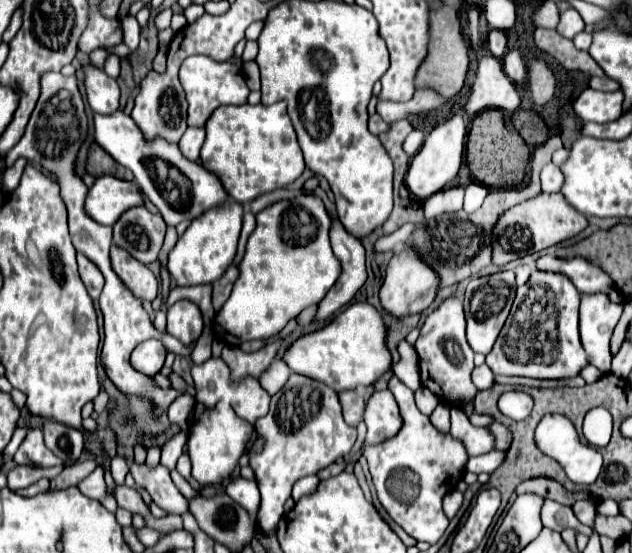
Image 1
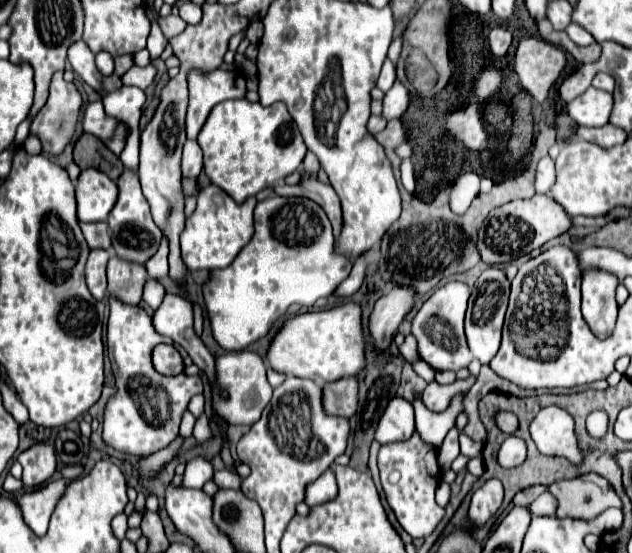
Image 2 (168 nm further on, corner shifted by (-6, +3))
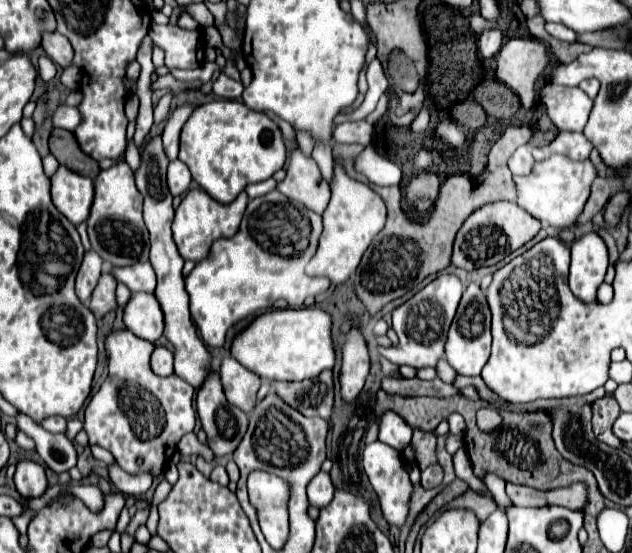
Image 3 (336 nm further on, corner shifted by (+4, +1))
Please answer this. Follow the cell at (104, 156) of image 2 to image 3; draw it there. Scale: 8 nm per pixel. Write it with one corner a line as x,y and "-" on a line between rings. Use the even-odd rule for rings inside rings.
54,128
50,132
50,138
48,138
48,146
50,146
50,154
66,168
70,168
72,172
76,174
82,174
82,176
88,176
88,178
96,178
100,168
98,168
98,162
92,160
90,156
86,156
80,146
76,144
76,138
72,132
68,130
60,130
60,128

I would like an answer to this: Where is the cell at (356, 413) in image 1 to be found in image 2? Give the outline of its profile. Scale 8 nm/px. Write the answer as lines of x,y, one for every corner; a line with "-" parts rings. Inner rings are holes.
342,378
324,386
324,406
328,414
350,418
358,410
358,378

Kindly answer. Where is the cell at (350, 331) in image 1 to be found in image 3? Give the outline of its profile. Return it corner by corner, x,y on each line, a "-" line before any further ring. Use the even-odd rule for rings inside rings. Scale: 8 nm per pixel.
320,308
270,310
256,316
230,346
230,356
264,380
306,380
334,366
330,316

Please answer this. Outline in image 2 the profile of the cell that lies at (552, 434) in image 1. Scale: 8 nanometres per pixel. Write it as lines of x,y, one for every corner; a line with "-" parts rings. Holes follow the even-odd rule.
548,406
532,420
530,434
542,454
562,456
574,462
574,466
580,466
584,462
584,454
578,446
574,426
574,420
566,410
558,406

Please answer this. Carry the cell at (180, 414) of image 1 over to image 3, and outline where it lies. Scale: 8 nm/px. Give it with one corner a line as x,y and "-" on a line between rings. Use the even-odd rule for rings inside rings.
192,432
186,434
186,436
182,436
182,440
180,440
180,444
178,444
178,452
180,452
182,456
200,454
200,456
205,458
208,462
211,462
214,459
214,454
209,446
198,442
198,438
196,438

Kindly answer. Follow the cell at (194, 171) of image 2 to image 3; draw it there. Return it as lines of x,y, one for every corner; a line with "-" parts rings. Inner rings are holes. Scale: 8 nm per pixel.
180,160
170,162
170,166
168,166
168,188
170,188
172,196
184,194
188,190
190,182
192,182
192,176
188,172
188,166

